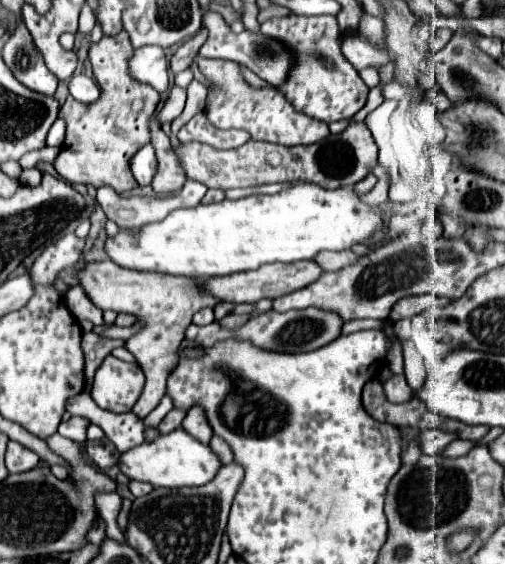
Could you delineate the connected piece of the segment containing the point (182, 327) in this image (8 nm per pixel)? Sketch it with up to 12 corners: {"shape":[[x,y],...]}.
{"shape":[[84,263],[76,279],[100,309],[132,313],[126,341],[146,375],[132,409],[166,393],[192,315],[214,307],[194,279]]}

